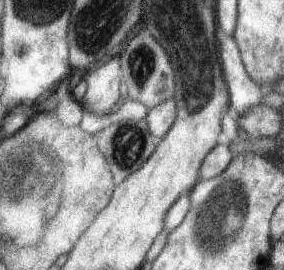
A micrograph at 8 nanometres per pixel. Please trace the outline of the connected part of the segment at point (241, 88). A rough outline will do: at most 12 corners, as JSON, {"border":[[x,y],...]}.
{"border":[[216,27],[229,109],[239,117],[262,104],[236,40]]}

